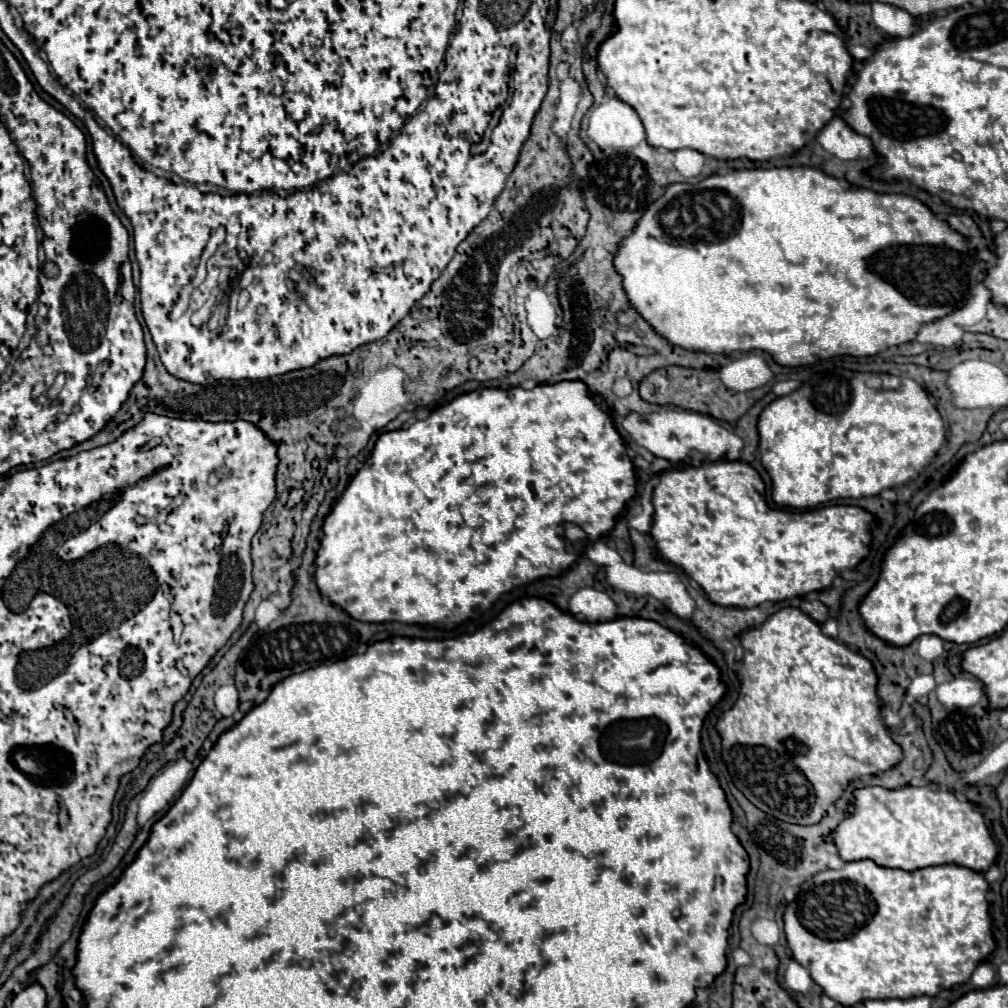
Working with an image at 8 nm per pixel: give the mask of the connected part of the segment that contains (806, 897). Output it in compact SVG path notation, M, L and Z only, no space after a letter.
M857 860L857 862L847 862L841 870L825 870L815 874L809 882L803 884L803 890L791 902L785 910L785 936L787 944L791 948L793 958L811 970L811 976L815 984L823 988L827 996L831 996L835 1002L843 1006L853 1006L857 1002L865 1002L871 998L915 998L915 996L937 996L945 988L953 988L955 984L965 984L973 970L983 964L995 950L995 938L993 938L993 922L989 916L989 902L987 902L987 892L989 884L983 878L981 872L955 866L955 864L943 864L943 866L929 866L923 870L915 872L905 872L899 868L881 868L873 860Z

